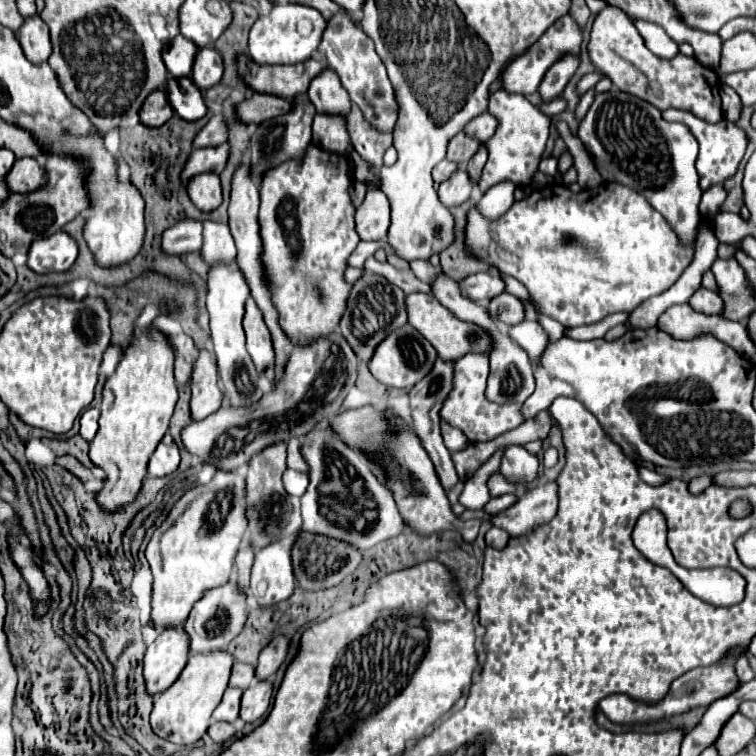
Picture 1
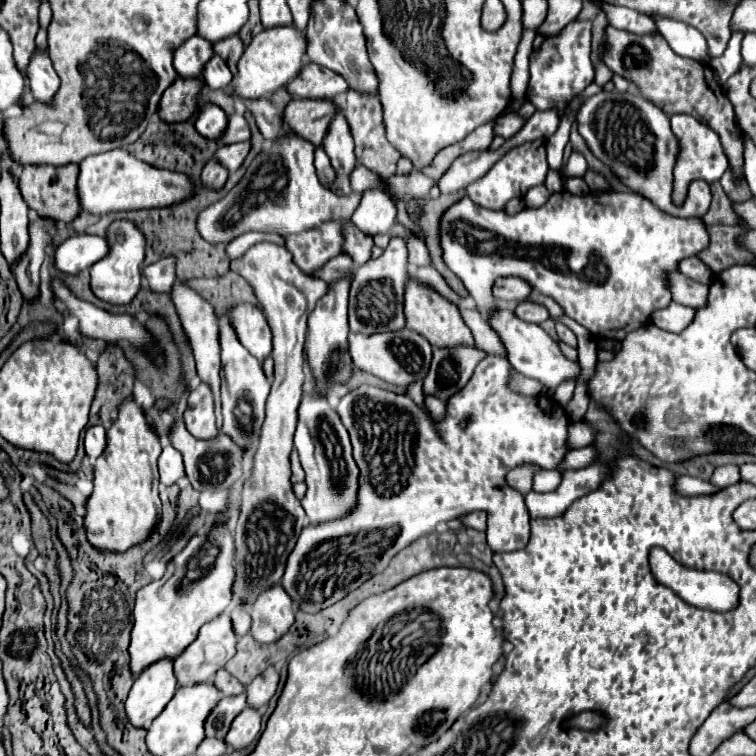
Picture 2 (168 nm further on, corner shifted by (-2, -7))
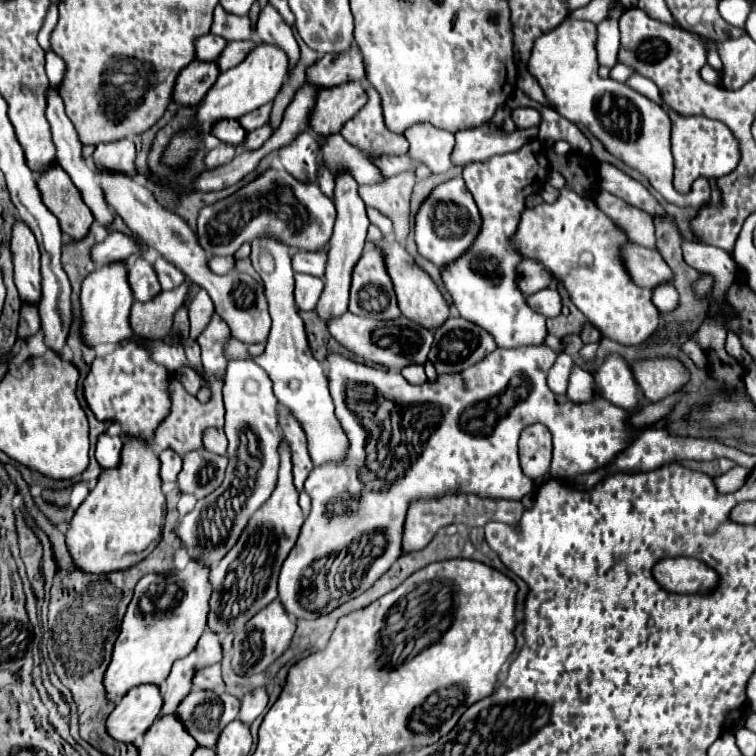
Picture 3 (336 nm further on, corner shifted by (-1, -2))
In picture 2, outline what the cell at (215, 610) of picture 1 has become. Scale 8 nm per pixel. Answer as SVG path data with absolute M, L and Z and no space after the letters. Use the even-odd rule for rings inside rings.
M222 614L216 620L204 624L204 628L200 628L198 638L174 660L174 676L178 680L178 686L186 686L186 684L200 684L210 680L220 668L224 668L224 664L234 656L236 652L236 642L238 636L232 630L232 620L230 616Z

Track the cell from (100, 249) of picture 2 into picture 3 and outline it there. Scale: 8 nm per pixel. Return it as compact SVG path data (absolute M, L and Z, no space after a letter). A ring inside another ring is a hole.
M111 231L111 235L107 235L103 241L97 241L89 251L91 261L97 265L127 261L133 253L137 253L137 243L131 237L117 231Z

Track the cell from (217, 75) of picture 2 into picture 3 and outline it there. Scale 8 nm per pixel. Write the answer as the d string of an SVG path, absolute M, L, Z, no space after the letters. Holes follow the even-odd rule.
M233 41L233 43L229 43L229 45L223 49L223 55L219 55L219 59L215 61L217 67L219 67L219 71L225 73L227 69L239 65L253 47L255 47L253 41Z

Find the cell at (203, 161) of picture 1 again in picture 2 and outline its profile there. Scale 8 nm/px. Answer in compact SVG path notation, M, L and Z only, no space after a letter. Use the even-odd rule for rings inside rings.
M248 140L248 142L236 142L236 144L222 144L222 146L218 148L218 152L216 152L216 158L218 158L230 172L236 172L236 170L242 166L244 158L248 156L250 148L252 148L252 142L250 142L250 140Z

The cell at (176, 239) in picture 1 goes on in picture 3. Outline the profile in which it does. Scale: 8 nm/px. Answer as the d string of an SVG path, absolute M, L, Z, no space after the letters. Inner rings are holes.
M137 257L133 267L129 265L129 285L133 289L133 297L139 301L151 301L161 293L155 269L143 257Z

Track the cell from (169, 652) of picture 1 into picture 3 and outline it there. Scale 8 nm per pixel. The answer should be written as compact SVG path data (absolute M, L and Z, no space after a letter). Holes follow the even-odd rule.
M155 685L133 687L107 719L107 731L123 743L139 743L163 707L161 689Z

